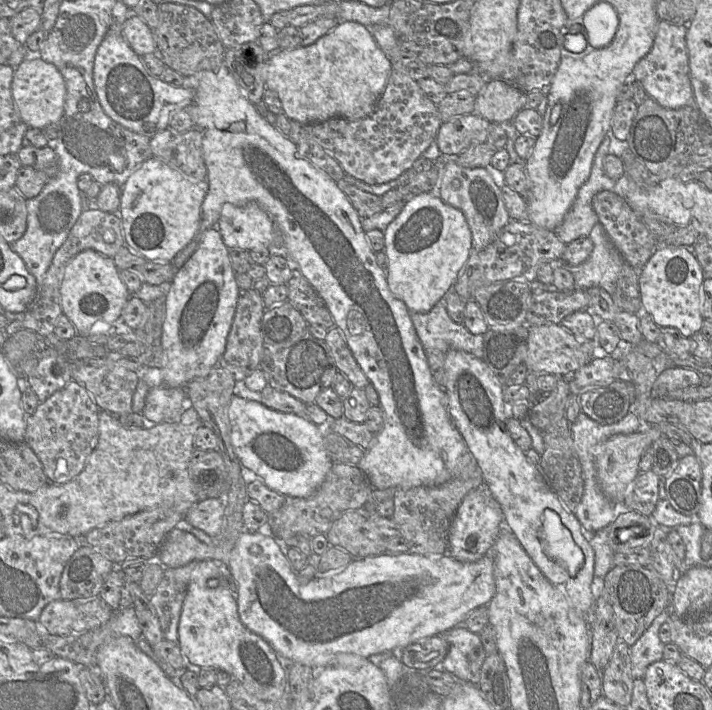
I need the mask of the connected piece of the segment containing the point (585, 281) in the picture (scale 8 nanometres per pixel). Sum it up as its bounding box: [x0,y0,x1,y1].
[570,223,638,295]

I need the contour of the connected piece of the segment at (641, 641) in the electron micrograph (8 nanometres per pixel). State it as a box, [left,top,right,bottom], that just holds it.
[629,603,674,679]

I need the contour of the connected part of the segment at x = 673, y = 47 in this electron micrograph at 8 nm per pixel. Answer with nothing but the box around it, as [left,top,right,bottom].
[632,21,694,109]

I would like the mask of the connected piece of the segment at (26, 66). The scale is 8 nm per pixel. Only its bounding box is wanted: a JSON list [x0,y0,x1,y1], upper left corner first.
[11,58,66,129]

